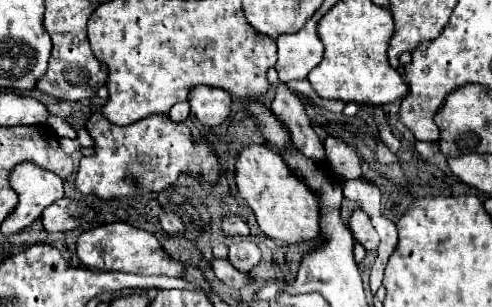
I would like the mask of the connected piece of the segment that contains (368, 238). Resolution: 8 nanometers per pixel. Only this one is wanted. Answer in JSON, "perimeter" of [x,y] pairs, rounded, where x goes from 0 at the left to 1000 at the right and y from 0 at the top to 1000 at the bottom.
{"perimeter":[[[738,684],[717,691],[717,704],[713,704],[713,756],[717,756],[722,782],[730,795],[738,795],[738,808],[746,821],[766,814],[766,801],[770,801],[770,762],[762,756],[750,704]]]}

